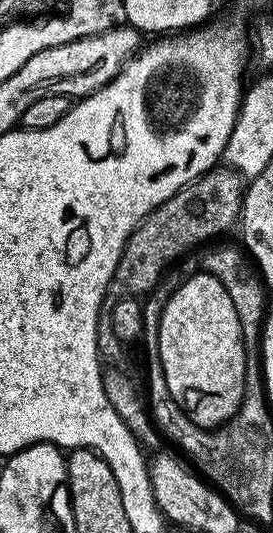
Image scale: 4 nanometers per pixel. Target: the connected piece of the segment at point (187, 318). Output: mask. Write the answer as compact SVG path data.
M206 273L188 274L175 292L167 299L160 315L161 369L165 373L165 385L177 401L180 409L197 426L204 429L219 429L240 414L247 394L247 346L243 344L241 321L237 309L233 309L233 297L217 281Z

